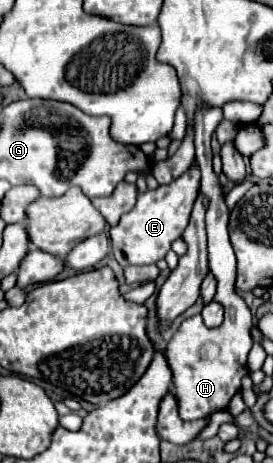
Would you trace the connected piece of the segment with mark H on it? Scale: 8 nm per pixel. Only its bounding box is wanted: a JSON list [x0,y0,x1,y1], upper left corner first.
[165,105,253,421]

